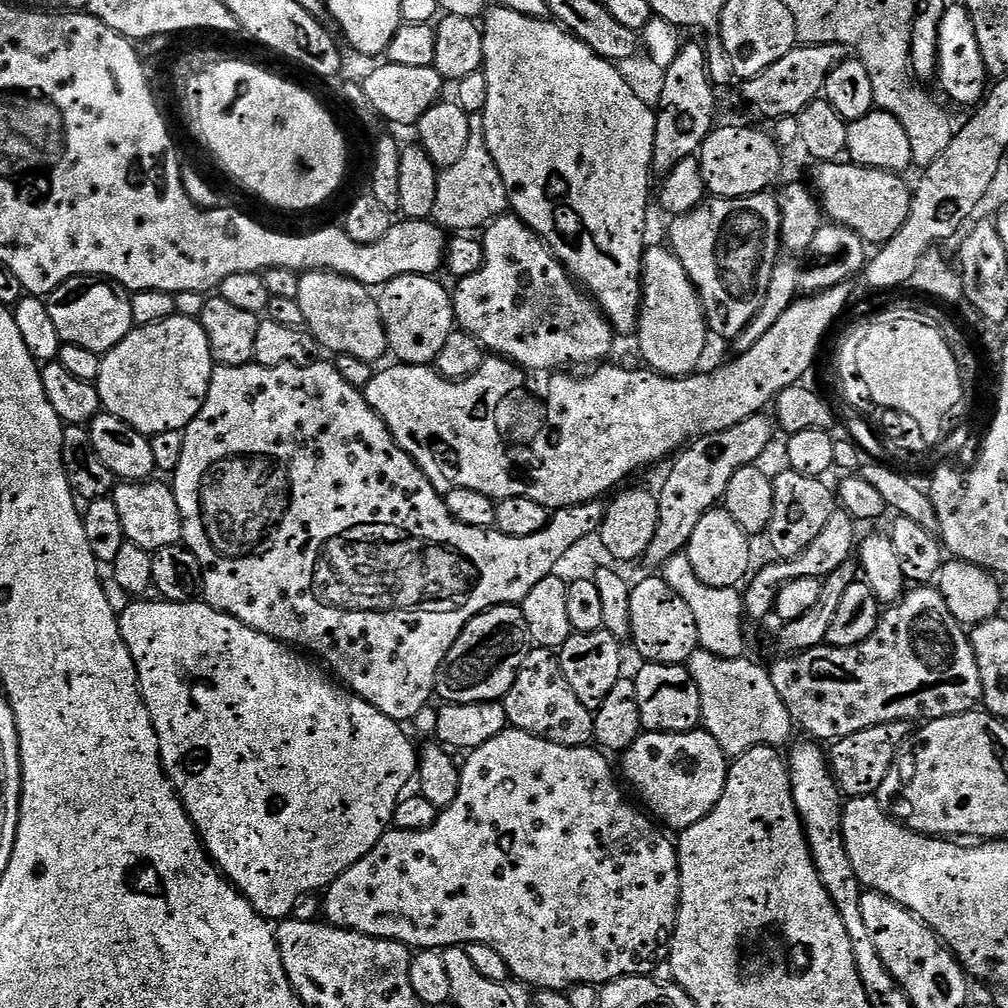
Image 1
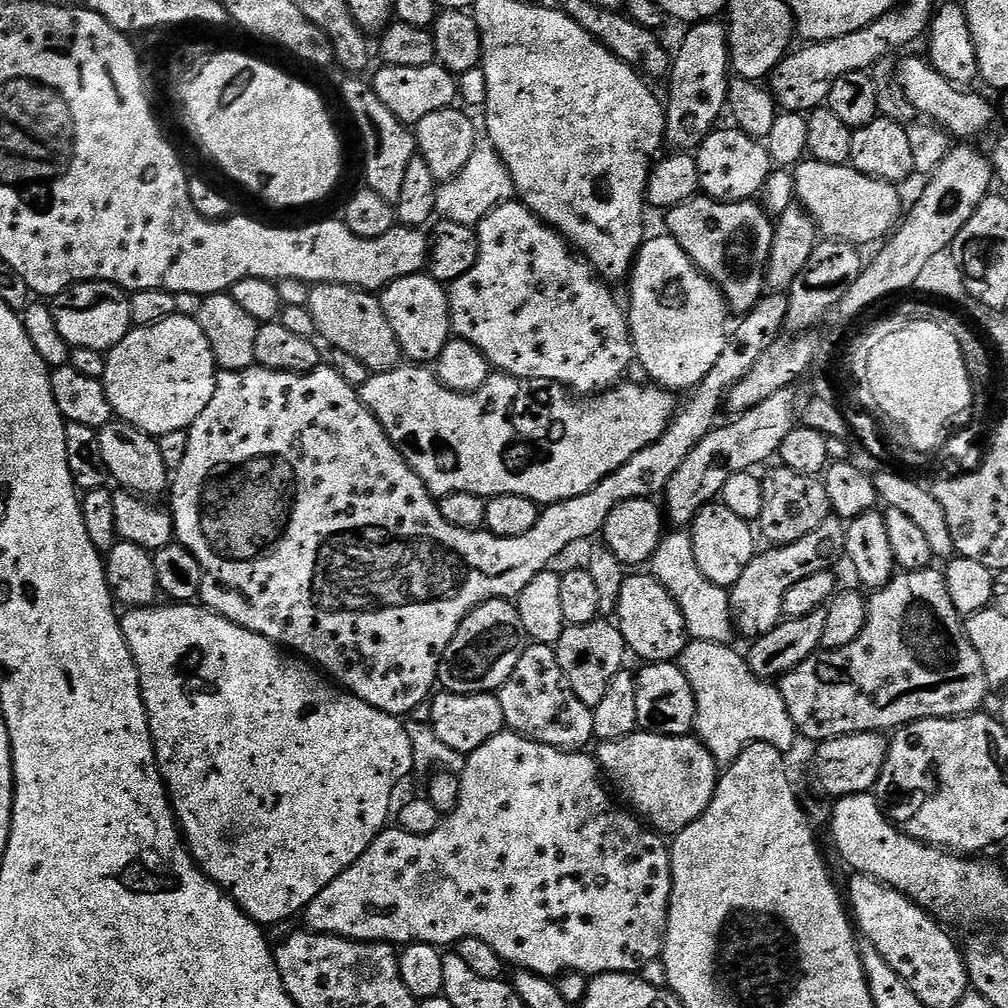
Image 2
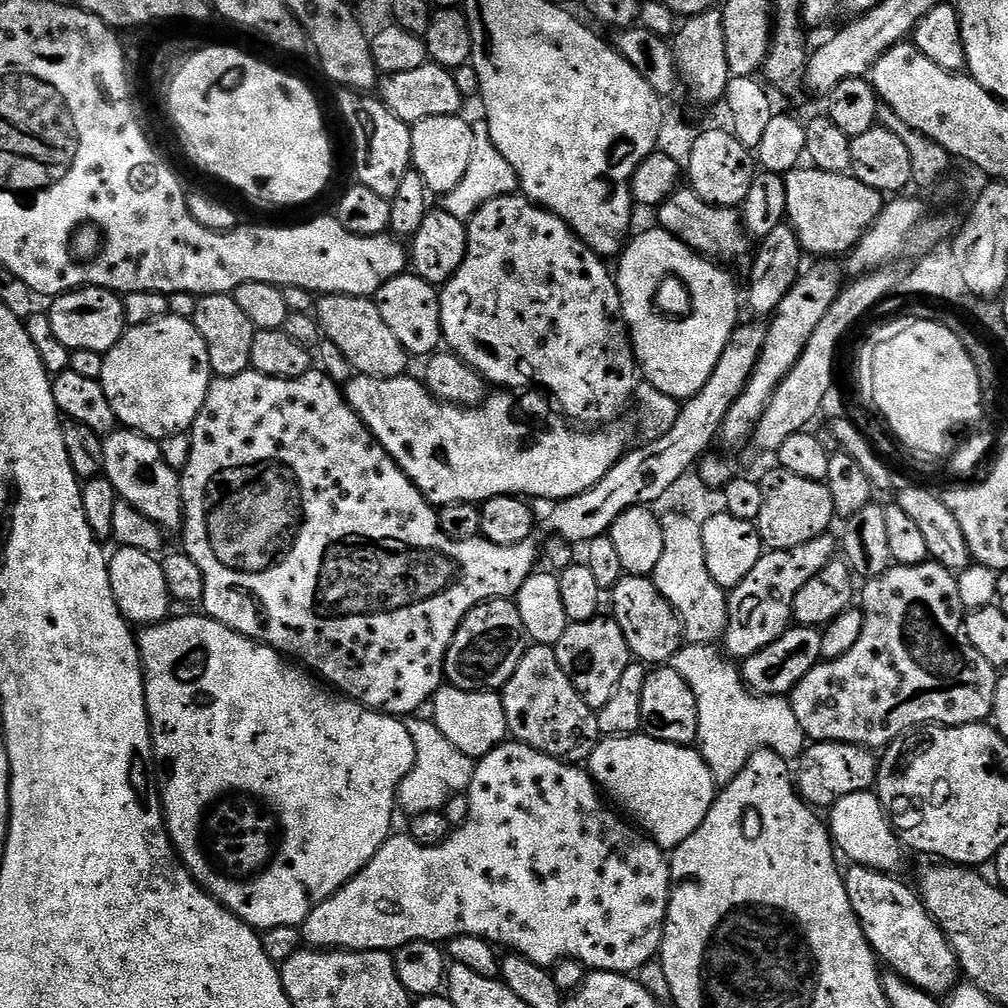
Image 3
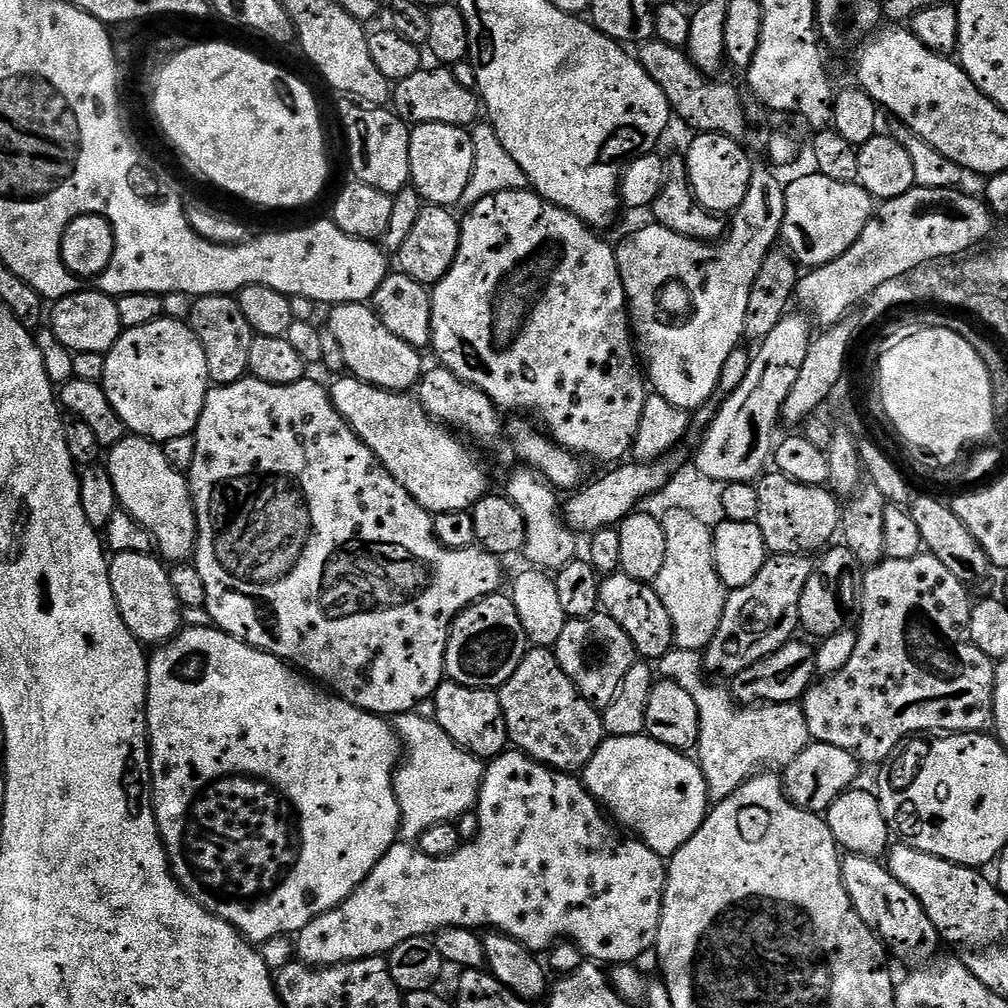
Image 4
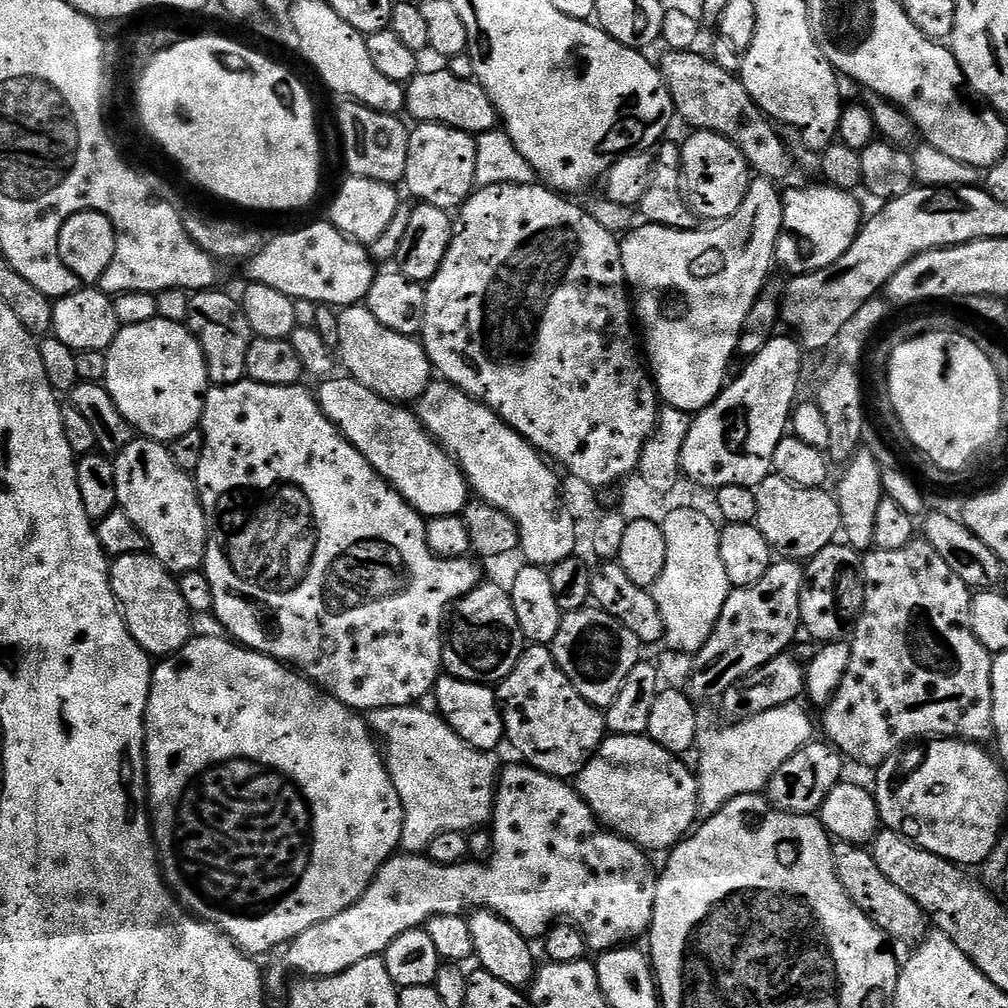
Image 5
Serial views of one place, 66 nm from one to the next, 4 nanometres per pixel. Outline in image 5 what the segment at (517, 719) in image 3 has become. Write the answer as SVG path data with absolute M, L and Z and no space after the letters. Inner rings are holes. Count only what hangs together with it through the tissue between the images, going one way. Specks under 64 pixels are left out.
M528 644L524 653L518 658L518 666L514 666L514 670L510 670L510 674L506 674L506 678L501 680L495 689L497 700L500 701L500 713L502 714L502 722L504 723L504 734L507 743L512 743L512 748L517 752L519 759L523 763L536 768L542 774L553 776L559 780L569 782L575 781L581 770L592 761L592 755L600 749L600 743L606 739L606 725L604 722L604 712L599 708L595 708L590 702L586 702L586 698L582 698L582 694L578 694L578 690L574 690L574 686L570 682L570 678L566 678L566 674L562 674L562 670L558 666L558 662L554 658L551 647L547 644Z

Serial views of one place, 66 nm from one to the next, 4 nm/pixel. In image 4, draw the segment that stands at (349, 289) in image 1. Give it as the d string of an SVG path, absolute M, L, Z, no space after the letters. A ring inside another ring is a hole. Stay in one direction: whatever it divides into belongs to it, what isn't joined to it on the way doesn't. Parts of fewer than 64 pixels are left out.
M367 303L338 304L329 312L332 313L326 320L326 326L330 330L334 330L334 338L338 338L338 346L342 346L344 367L351 375L358 377L367 384L385 388L387 392L408 392L415 389L422 375L422 367L420 368L421 353L414 346L402 342L402 338L398 338L398 334L390 334L390 330L386 330L386 326L382 326L375 308Z

